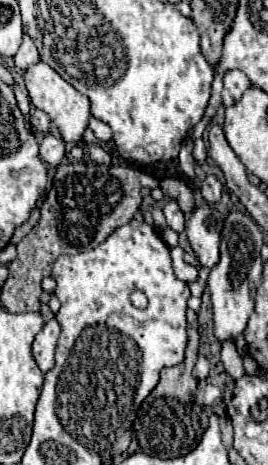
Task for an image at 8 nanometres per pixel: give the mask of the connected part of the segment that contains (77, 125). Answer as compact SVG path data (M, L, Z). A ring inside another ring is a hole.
M38 60L36 64L32 64L32 66L26 70L26 74L24 74L24 84L26 84L26 88L28 88L30 102L32 102L36 108L44 110L44 112L52 118L52 122L54 122L54 126L60 130L62 138L64 138L66 142L80 142L82 132L84 132L84 128L88 126L88 118L90 118L90 100L88 100L84 94L80 94L74 86L70 86L56 70L52 70L52 68L50 68L46 62L42 62L42 60Z

